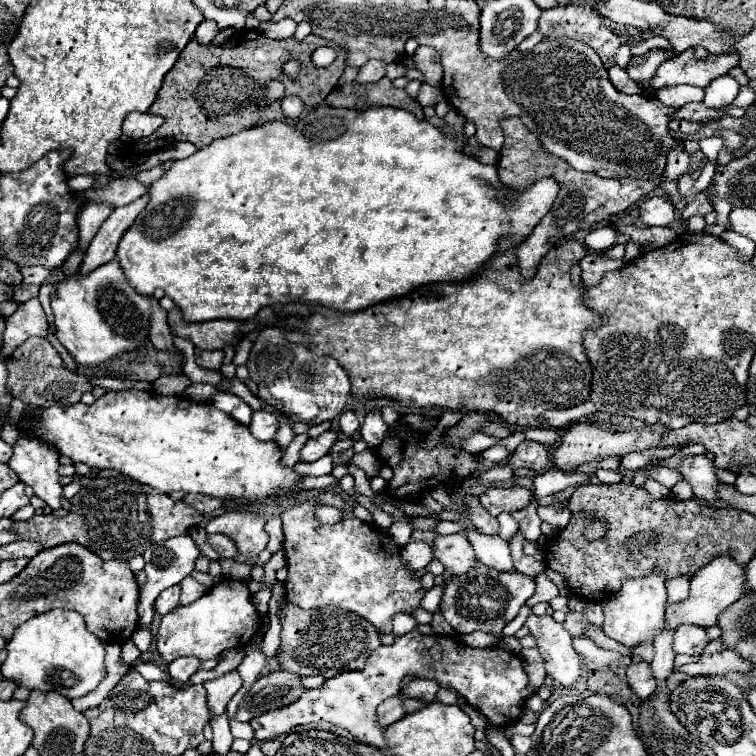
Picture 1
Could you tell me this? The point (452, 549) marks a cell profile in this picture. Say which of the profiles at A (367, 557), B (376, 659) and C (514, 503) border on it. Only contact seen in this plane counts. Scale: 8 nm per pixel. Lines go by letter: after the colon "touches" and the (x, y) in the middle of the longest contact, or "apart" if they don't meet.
A: apart
B: apart
C: apart

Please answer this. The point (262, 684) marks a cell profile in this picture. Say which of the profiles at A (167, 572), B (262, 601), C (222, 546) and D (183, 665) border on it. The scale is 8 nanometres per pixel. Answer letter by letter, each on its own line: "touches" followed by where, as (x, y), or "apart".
A: apart
B: apart
C: apart
D: apart

